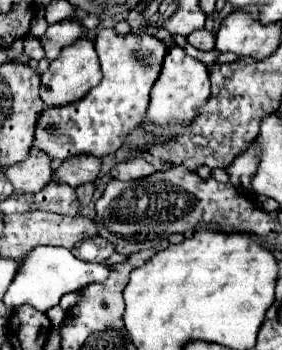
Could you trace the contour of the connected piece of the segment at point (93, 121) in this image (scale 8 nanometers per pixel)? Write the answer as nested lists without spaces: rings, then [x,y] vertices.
[[[103,28],[95,38],[95,50],[103,66],[103,80],[91,88],[87,96],[65,106],[45,108],[39,116],[39,130],[35,130],[33,144],[49,158],[67,160],[71,156],[109,156],[125,142],[127,134],[141,122],[149,106],[149,92],[163,68],[165,44],[149,34],[119,36],[111,28]]]

